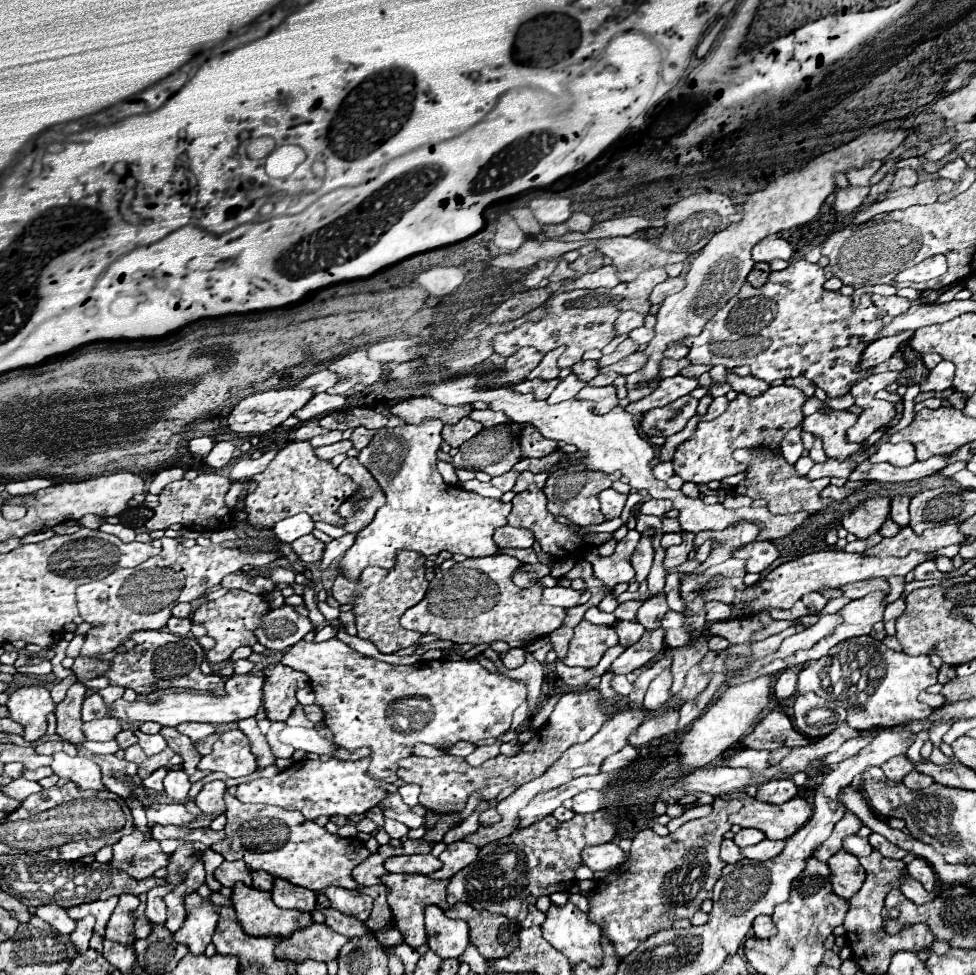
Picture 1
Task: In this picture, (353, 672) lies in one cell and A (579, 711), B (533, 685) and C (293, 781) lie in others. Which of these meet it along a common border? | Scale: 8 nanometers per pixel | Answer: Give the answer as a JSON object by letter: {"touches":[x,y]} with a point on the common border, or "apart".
{"A":{"touches":[400,761]},"B":{"touches":[516,680]},"C":{"touches":[368,773]}}

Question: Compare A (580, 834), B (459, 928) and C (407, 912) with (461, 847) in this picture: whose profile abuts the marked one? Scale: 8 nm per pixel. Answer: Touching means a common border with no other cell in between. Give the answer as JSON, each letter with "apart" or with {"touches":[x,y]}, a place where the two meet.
{"A":{"touches":[465,866]},"B":"apart","C":{"touches":[438,879]}}

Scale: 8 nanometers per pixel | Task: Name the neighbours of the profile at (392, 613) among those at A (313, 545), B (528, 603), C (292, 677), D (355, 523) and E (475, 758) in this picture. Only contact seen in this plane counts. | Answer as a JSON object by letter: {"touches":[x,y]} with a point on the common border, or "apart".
{"A":"apart","B":{"touches":[407,610]},"C":"apart","D":"apart","E":"apart"}

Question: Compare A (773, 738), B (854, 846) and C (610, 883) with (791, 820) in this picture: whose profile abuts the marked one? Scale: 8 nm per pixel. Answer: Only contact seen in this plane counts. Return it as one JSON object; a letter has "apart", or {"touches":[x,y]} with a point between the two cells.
{"A":"apart","B":"apart","C":{"touches":[733,812]}}

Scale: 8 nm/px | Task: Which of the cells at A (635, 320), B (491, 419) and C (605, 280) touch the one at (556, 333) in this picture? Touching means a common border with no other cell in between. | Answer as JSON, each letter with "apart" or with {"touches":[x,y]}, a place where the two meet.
{"A":{"touches":[624,311]},"B":"apart","C":{"touches":[590,288]}}

